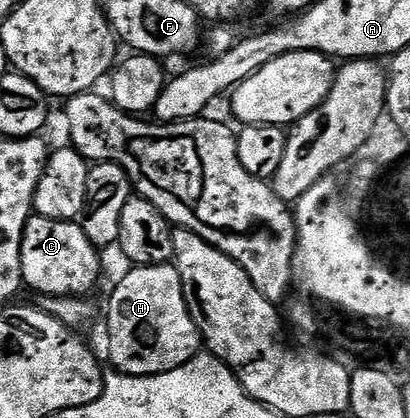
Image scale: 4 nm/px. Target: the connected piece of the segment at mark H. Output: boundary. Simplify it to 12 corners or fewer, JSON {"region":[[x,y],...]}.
{"region":[[176,264],[138,265],[109,297],[126,377],[185,365],[203,342]]}

